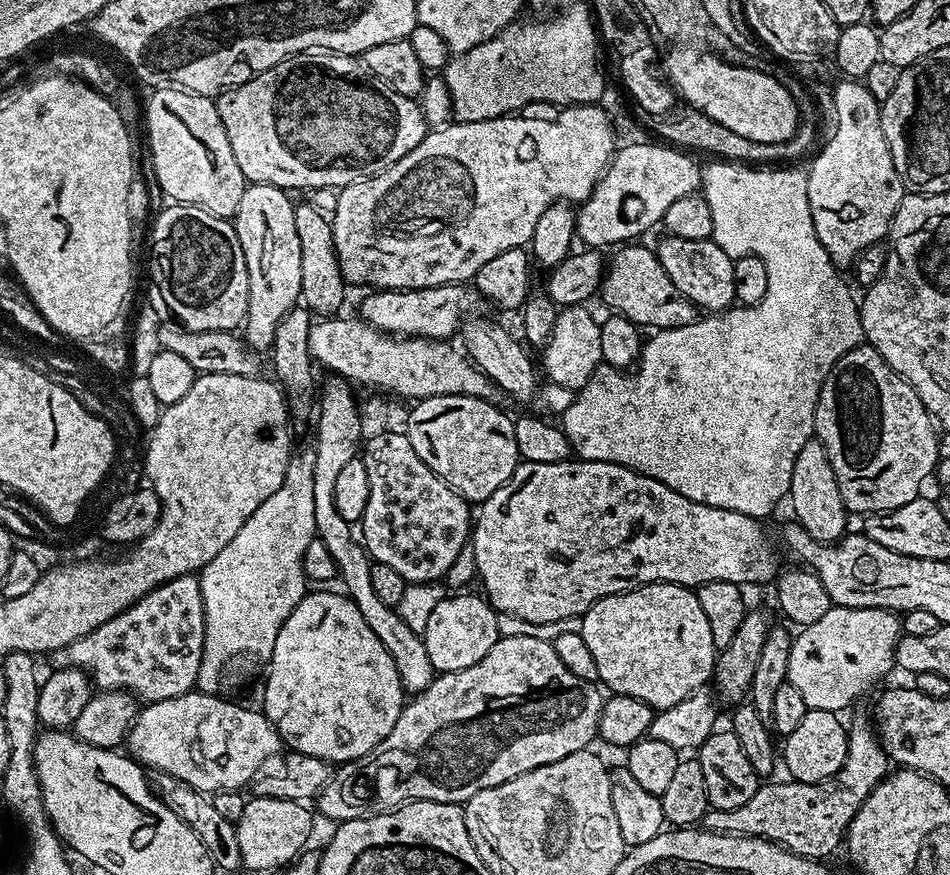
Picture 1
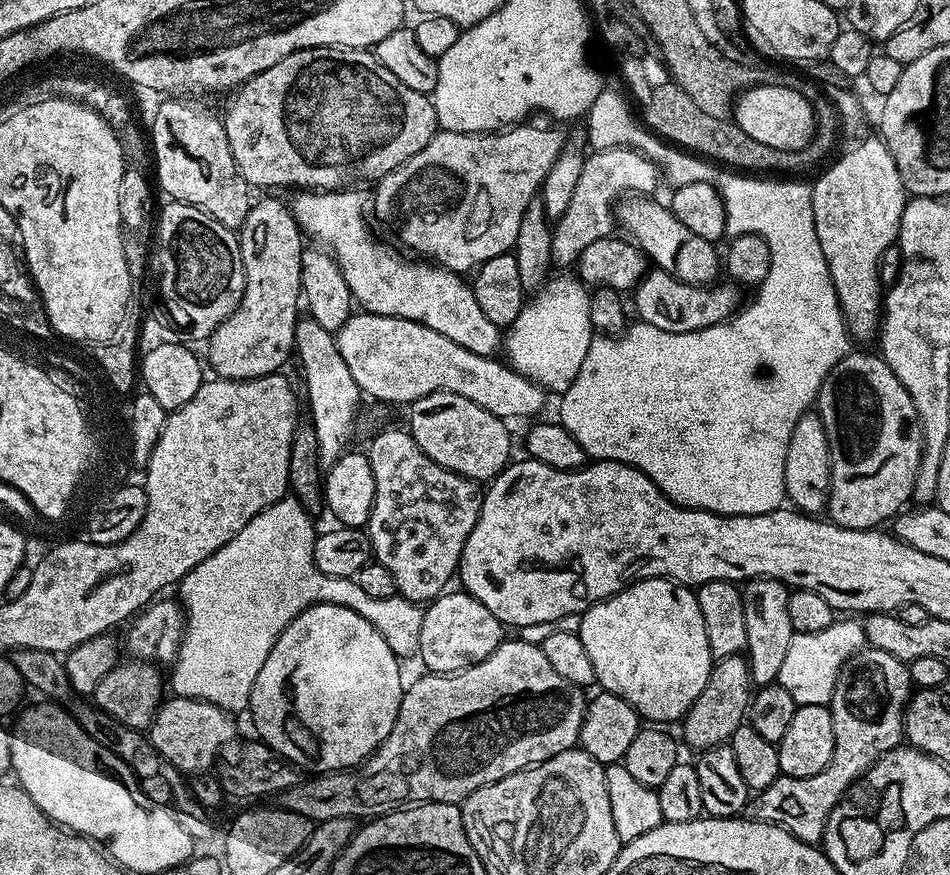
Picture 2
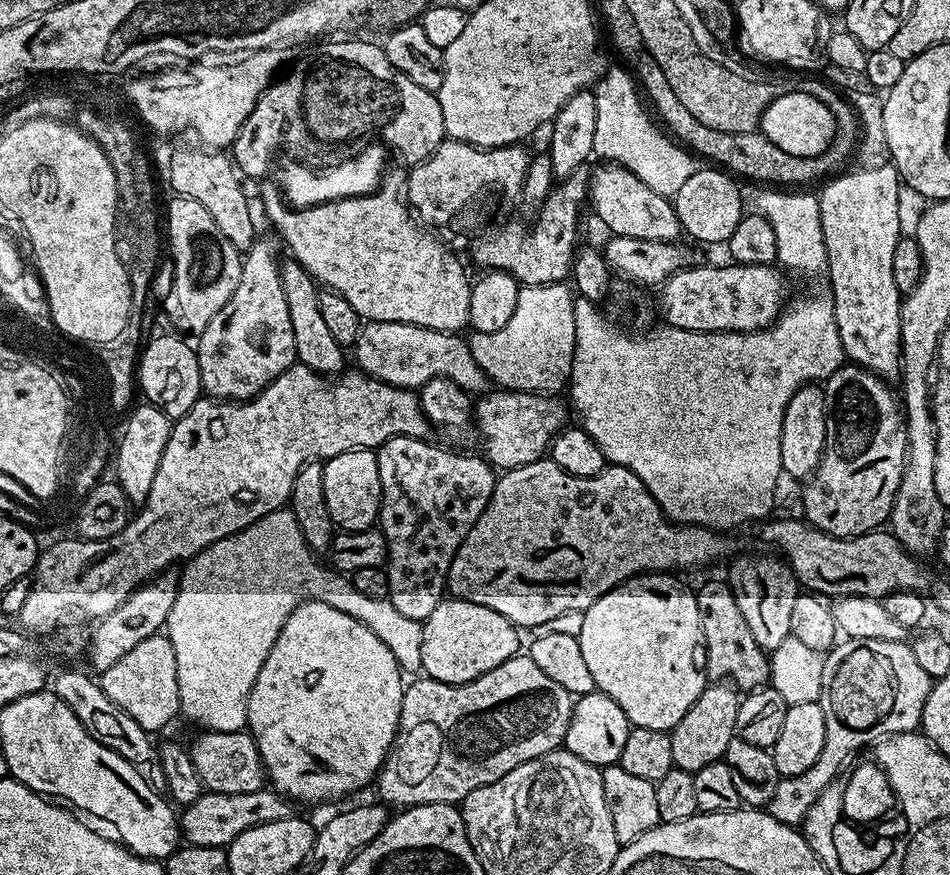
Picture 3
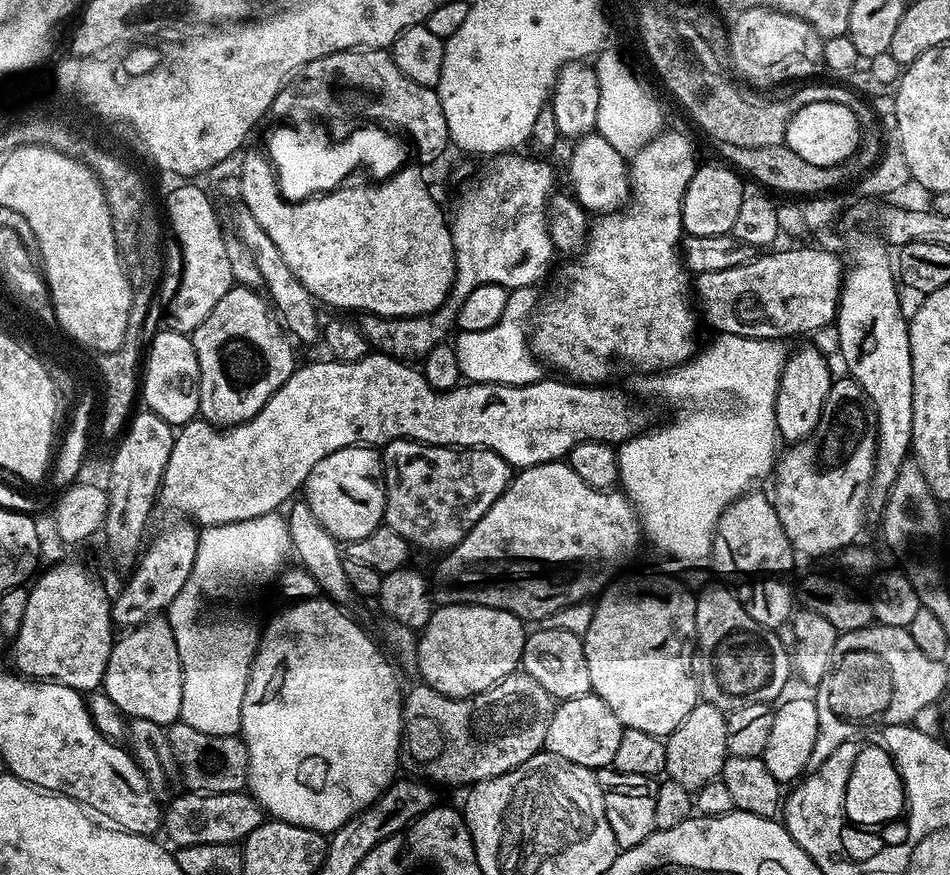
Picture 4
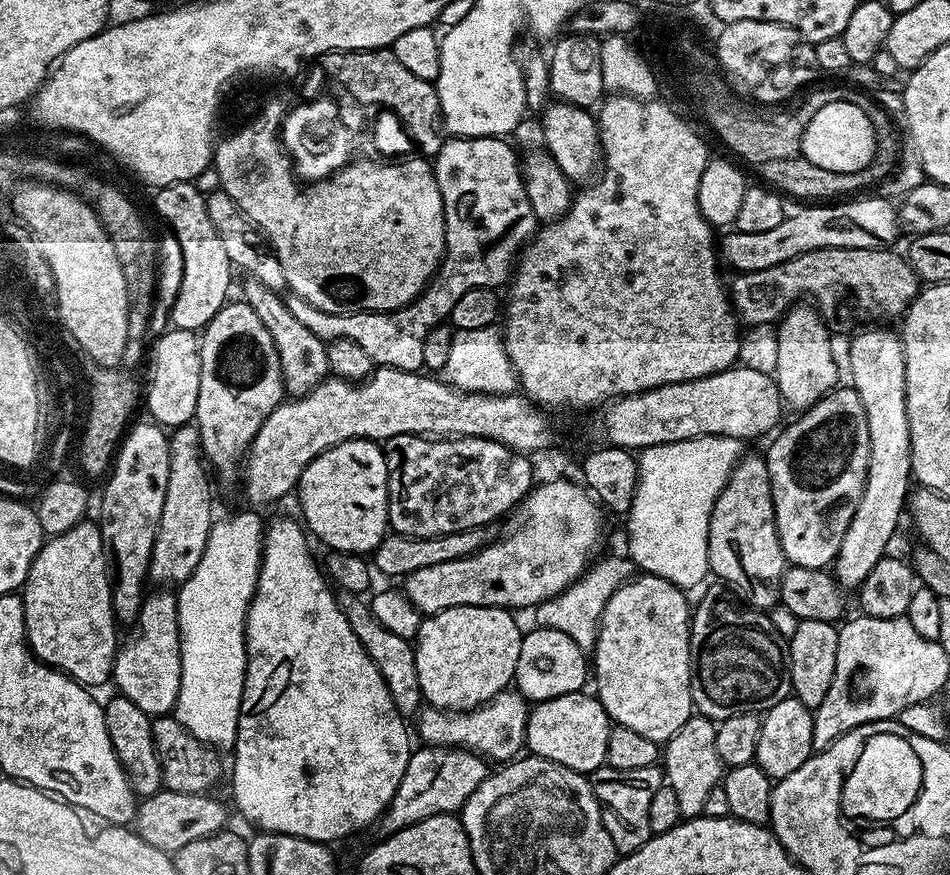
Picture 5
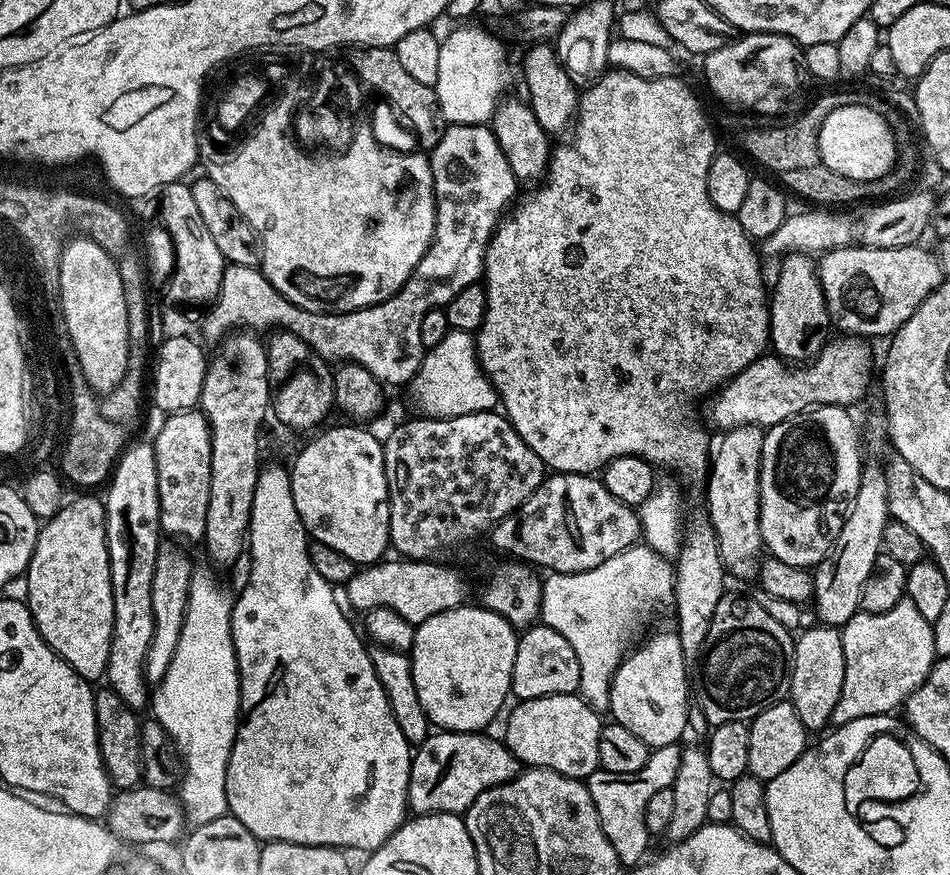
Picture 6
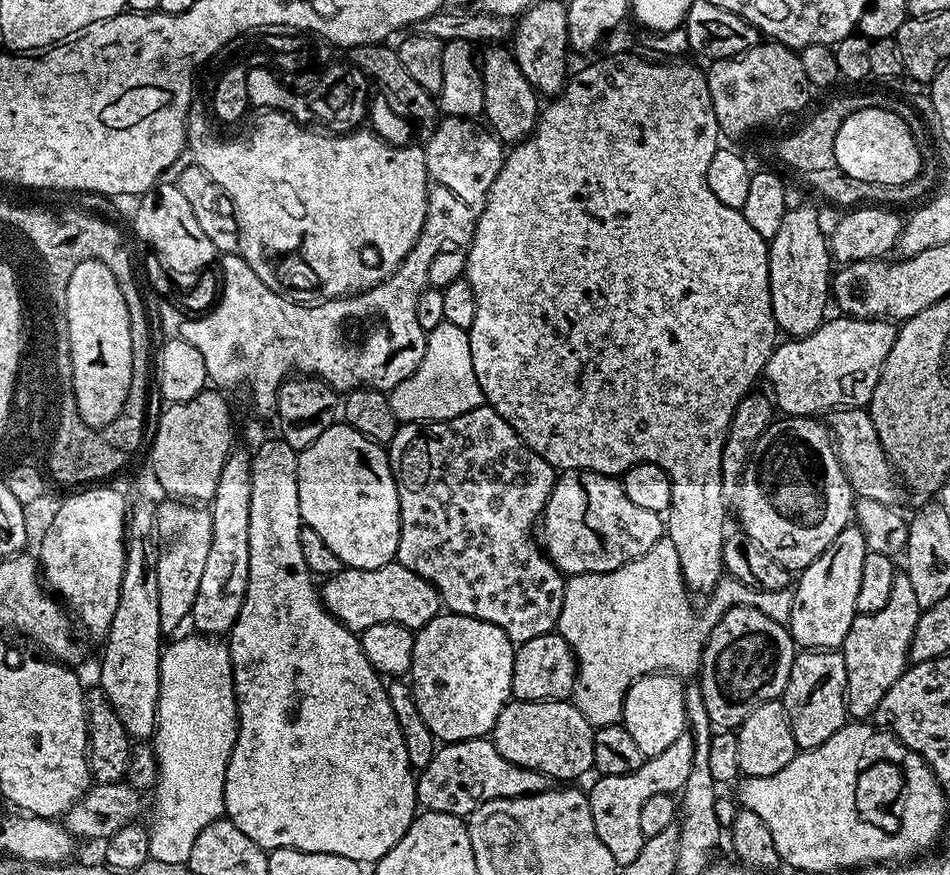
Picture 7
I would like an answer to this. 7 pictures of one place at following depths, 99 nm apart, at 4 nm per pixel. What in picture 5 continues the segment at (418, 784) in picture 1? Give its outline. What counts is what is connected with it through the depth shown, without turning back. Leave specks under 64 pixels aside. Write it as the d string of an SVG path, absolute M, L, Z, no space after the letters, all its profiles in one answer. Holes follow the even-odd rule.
M505 690L498 693L492 700L471 712L446 712L442 708L431 706L421 707L415 717L414 732L421 736L423 743L428 746L442 748L465 748L467 752L475 752L489 761L508 762L517 755L519 748L525 747L524 735L528 725L530 711L529 701L525 700L515 690ZM161 790L153 796L143 797L136 806L134 831L147 844L158 850L174 854L186 846L186 842L194 842L194 838L206 838L215 832L225 831L228 820L229 805L215 800L212 794L182 794Z

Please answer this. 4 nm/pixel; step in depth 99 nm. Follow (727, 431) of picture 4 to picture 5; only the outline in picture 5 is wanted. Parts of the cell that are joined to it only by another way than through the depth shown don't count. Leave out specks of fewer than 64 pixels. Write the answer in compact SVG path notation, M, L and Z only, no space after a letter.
M699 436L650 446L639 453L637 468L640 477L626 520L627 555L641 573L666 578L666 582L685 590L699 589L705 583L704 575L707 577L710 572L708 519L732 468L740 461L740 448L741 441L729 436Z

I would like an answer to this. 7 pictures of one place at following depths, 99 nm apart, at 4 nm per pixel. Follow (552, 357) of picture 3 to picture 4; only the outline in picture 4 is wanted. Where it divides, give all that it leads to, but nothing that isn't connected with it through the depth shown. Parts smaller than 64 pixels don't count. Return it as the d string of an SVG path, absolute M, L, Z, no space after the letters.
M535 287L514 288L509 291L506 311L490 330L460 332L455 337L454 347L461 377L474 384L509 384L522 386L541 379L542 365L528 347L530 317L537 307Z

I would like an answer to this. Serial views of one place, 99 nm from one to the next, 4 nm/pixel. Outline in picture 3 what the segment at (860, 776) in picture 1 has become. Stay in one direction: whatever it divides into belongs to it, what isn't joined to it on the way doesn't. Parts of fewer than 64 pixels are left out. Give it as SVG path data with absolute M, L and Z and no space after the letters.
M878 638L841 639L824 656L824 669L820 675L818 702L826 718L826 742L822 742L822 754L810 770L780 779L778 790L774 790L774 798L768 803L768 813L783 824L803 825L810 806L818 802L822 790L841 775L840 764L847 765L859 748L883 736L890 738L920 728L922 710L933 683L932 676L926 674L914 659L911 643L903 640L878 642Z

